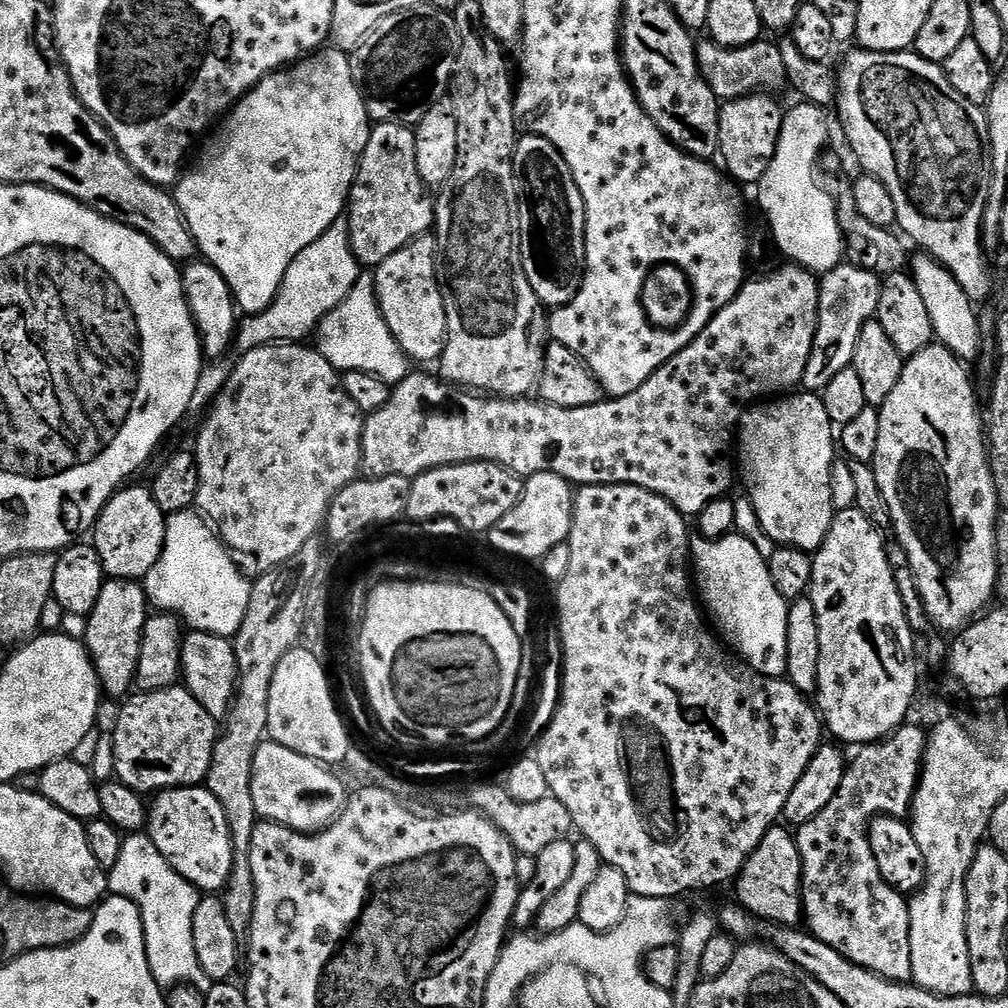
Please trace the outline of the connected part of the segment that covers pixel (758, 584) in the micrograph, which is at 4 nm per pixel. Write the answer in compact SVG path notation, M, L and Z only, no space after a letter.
M739 534L724 536L720 540L693 535L690 540L690 564L694 569L694 584L699 599L710 620L712 615L711 623L723 643L755 672L783 677L786 673L789 601L778 594L778 586L774 586L774 578L770 578L767 559L759 553L754 542Z

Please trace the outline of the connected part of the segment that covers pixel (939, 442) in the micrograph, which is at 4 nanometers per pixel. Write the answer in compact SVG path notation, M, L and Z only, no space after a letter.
M938 342L926 345L918 354L905 359L902 378L898 380L898 386L894 386L890 398L886 398L886 402L879 405L878 408L880 413L878 418L878 450L874 450L874 458L871 462L874 474L878 478L878 490L882 490L882 498L886 502L888 513L892 519L895 539L904 547L904 553L916 579L918 594L922 594L922 602L926 606L926 614L931 618L933 625L944 634L949 634L948 632L956 634L967 628L993 603L991 600L994 600L996 596L996 515L1000 507L994 486L992 466L988 461L986 424L982 419L982 404L981 401L980 404L976 401L972 380L964 368L967 368L965 361L958 359L954 354L950 354L950 350L946 350L946 346L942 346Z

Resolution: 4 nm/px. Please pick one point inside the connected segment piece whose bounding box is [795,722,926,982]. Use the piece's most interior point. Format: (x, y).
(847, 904)

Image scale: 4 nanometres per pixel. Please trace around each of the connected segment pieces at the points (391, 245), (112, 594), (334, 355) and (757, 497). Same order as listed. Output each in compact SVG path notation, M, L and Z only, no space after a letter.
M377 123L368 133L356 181L348 194L346 219L356 261L376 269L390 254L398 254L419 236L429 235L436 223L436 205L416 165L416 133L409 125Z
M105 579L102 586L102 594L98 594L98 602L94 610L86 617L88 624L84 628L82 643L88 650L88 657L96 668L96 677L100 680L103 695L120 696L124 698L133 691L136 682L136 671L138 670L138 654L142 650L142 630L146 626L150 615L148 595L144 593L143 583L135 580L113 580Z
M363 271L350 294L323 319L316 331L317 338L317 351L341 373L362 370L394 386L403 381L410 371L408 356L398 346L382 318L381 308L377 304L376 278L371 271Z
M807 390L801 391L801 393L801 396L788 394L783 398L772 398L767 402L761 403L759 406L749 407L747 411L745 411L744 415L740 417L740 423L738 425L738 468L739 471L740 468L744 471L744 484L748 487L746 496L752 500L754 510L757 511L758 520L765 534L772 539L776 546L797 548L798 550L812 554L815 553L817 548L822 546L822 542L826 538L826 534L832 525L834 509L832 507L832 499L830 498L830 474L832 473L832 461L837 459L838 456L838 448L834 443L834 425L830 414L826 414L826 406L824 405L823 399L821 399L819 395Z

